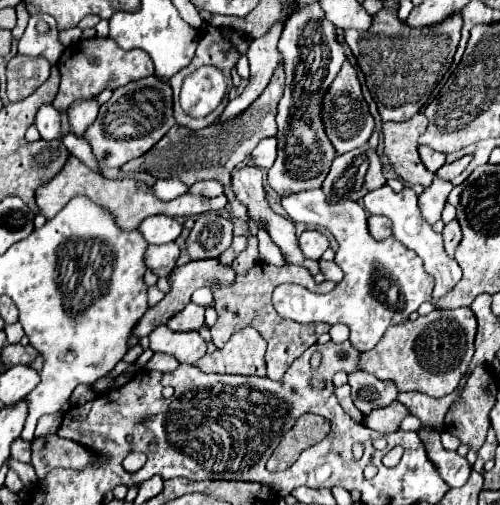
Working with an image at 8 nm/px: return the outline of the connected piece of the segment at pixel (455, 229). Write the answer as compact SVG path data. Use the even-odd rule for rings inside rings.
M453 220L444 226L442 230L442 236L444 236L444 248L446 248L446 254L450 258L454 258L454 250L458 246L458 242L462 239L461 227L457 220Z

